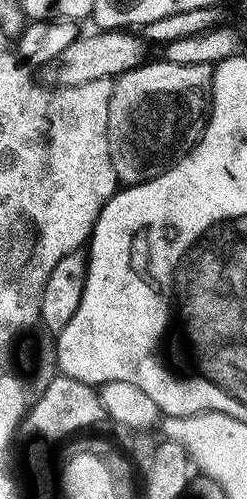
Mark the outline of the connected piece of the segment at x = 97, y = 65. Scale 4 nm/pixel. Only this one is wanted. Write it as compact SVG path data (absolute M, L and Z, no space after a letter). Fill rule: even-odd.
M101 30L92 33L88 37L78 36L54 60L41 64L38 69L40 83L48 88L81 86L82 83L90 83L94 79L115 79L145 62L144 55L148 45L141 36L134 36L133 32L125 30Z

